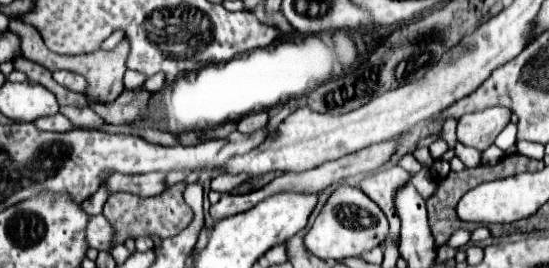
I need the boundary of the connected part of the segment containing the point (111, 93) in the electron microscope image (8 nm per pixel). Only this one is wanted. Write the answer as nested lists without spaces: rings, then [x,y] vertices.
[[[32,37],[32,39],[22,39],[22,55],[30,61],[36,61],[40,65],[44,65],[46,69],[50,71],[56,71],[56,69],[68,69],[68,71],[74,71],[74,73],[80,73],[88,79],[88,91],[86,91],[86,97],[92,97],[94,101],[112,101],[116,99],[122,89],[124,89],[124,73],[126,73],[126,59],[128,59],[128,53],[130,53],[130,45],[128,45],[128,39],[122,39],[116,49],[112,51],[96,51],[96,53],[86,53],[86,55],[58,55],[58,53],[52,53],[42,37]]]

